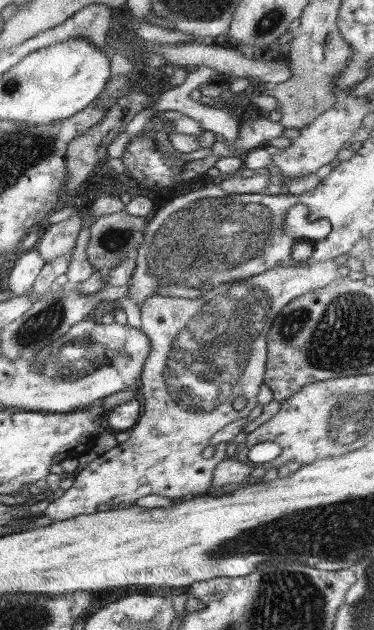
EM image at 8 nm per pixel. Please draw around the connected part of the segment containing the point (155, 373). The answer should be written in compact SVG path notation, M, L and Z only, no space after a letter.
M333 260L313 265L301 263L289 267L281 266L273 270L265 271L263 274L239 281L231 281L217 285L204 283L197 288L203 292L203 296L199 296L199 298L164 297L159 294L148 297L142 303L142 307L139 307L141 310L142 332L149 338L151 346L140 375L138 386L138 393L142 401L142 414L139 416L133 429L131 428L130 437L125 442L118 443L112 450L105 452L103 455L99 455L92 463L90 462L87 466L80 468L75 473L75 482L73 482L73 485L64 491L63 496L49 503L44 515L47 515L53 521L65 521L78 515L91 515L100 511L102 508L131 507L136 505L135 502L137 499L141 499L145 495L163 495L163 497L168 497L172 501L187 501L187 499L193 499L193 497L205 493L212 485L213 472L217 463L215 461L207 461L205 457L201 456L201 452L209 445L211 438L222 427L229 425L229 423L237 419L248 418L254 407L258 405L257 393L259 393L259 386L263 383L266 372L266 335L270 330L272 321L292 299L305 295L311 290L325 287L333 280L339 279L341 277L339 268Z

